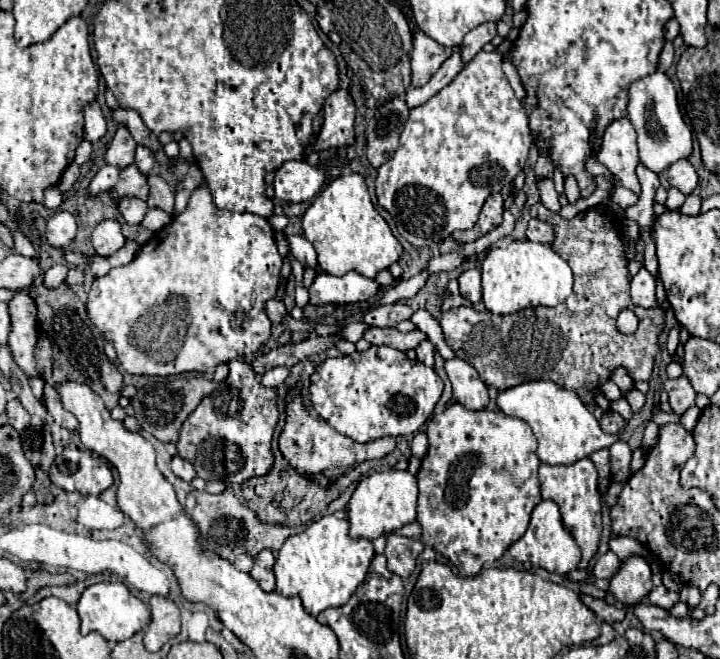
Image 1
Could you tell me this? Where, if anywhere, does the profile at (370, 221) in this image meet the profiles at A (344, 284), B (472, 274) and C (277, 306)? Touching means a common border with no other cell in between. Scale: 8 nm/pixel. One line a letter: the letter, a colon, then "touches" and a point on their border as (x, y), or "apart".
A: touches (347, 273)
B: apart
C: apart

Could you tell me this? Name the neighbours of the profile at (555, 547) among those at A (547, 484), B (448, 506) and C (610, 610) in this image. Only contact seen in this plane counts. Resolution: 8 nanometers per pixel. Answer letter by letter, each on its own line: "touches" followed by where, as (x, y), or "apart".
A: touches (566, 528)
B: touches (527, 525)
C: apart

